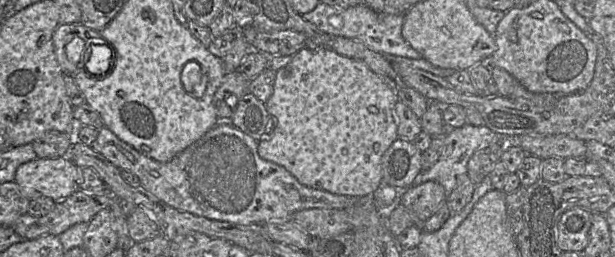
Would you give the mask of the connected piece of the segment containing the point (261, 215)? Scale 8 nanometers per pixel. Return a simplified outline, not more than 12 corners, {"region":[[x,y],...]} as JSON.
{"region":[[218,121],[166,163],[106,126],[92,146],[166,204],[282,223],[358,199],[301,184]]}

